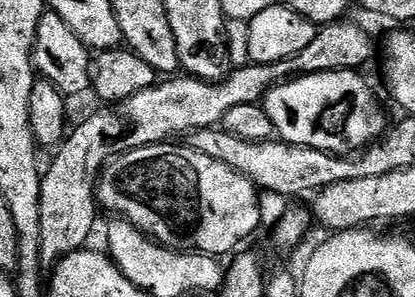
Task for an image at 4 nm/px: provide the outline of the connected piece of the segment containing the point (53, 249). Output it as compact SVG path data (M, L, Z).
M340 21L338 23L324 23L318 28L301 53L293 57L285 57L285 61L276 63L252 63L247 67L239 67L228 70L227 74L218 81L198 79L196 75L186 73L178 77L167 77L156 82L154 87L145 89L133 97L124 99L122 103L113 103L104 106L104 111L91 115L79 128L72 130L64 138L54 152L55 160L46 164L42 172L41 181L41 261L44 268L54 268L55 264L74 251L82 251L88 246L87 238L95 227L95 211L97 212L97 184L99 173L119 155L129 153L133 149L148 147L154 143L166 143L174 140L175 135L186 136L193 131L200 131L205 127L218 128L222 124L225 113L237 105L262 104L267 97L267 92L278 83L285 83L288 79L298 79L301 75L316 75L317 73L329 73L330 71L353 71L362 68L362 63L371 55L371 43L363 39L363 31L355 23Z

